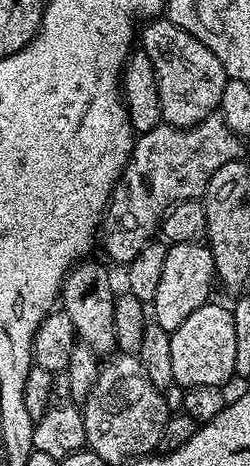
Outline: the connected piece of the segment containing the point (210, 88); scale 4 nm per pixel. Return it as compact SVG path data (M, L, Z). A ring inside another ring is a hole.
M158 16L146 23L139 34L139 46L151 60L162 119L170 126L192 128L207 116L218 113L227 75L219 56L204 46L191 32L179 28L168 16Z

